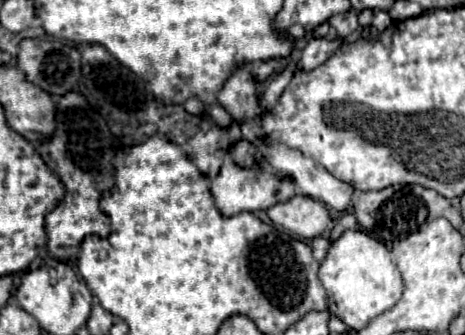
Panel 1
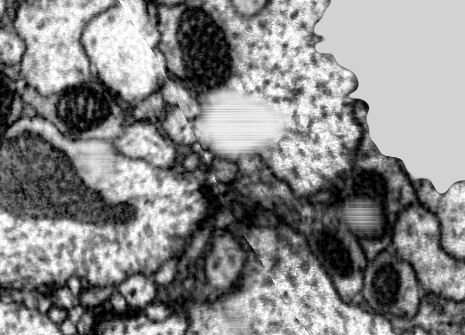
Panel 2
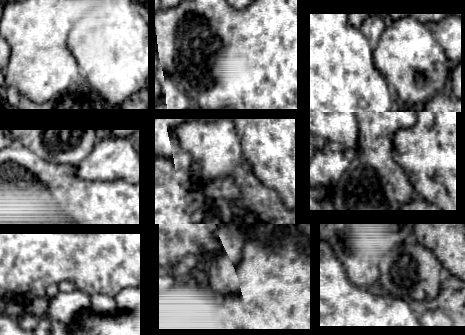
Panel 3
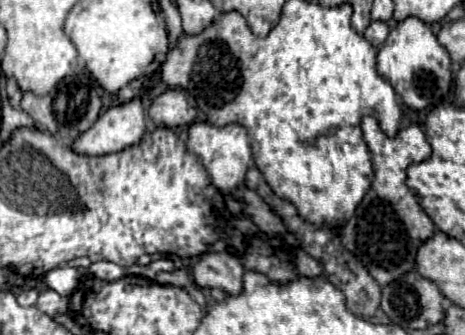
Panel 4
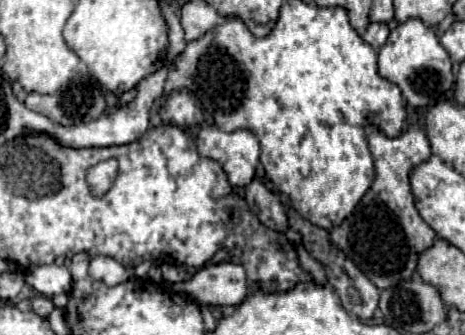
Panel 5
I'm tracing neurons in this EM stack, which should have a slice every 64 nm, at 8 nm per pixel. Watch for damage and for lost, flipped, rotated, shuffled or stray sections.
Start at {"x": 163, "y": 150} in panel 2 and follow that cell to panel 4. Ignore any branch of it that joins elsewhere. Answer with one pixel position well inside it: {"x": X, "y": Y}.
{"x": 121, "y": 127}

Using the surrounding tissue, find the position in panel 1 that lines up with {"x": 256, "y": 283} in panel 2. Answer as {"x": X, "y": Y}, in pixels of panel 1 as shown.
{"x": 209, "y": 69}

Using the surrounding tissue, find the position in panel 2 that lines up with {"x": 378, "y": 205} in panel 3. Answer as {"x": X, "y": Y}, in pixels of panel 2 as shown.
{"x": 382, "y": 217}

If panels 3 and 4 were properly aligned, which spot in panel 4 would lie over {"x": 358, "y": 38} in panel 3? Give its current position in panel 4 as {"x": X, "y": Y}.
{"x": 364, "y": 43}

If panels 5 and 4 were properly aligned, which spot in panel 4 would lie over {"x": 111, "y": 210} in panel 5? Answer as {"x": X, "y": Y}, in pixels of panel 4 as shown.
{"x": 110, "y": 217}

